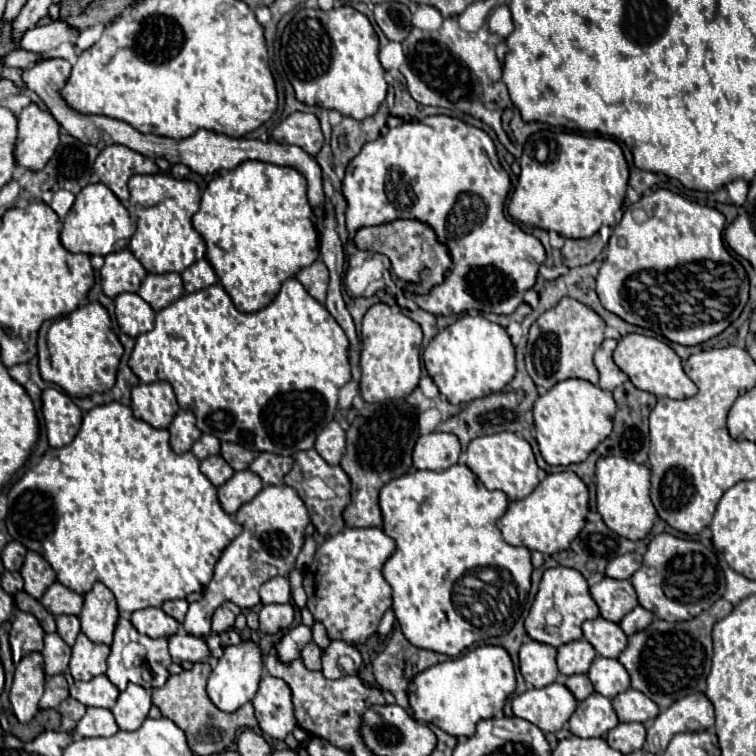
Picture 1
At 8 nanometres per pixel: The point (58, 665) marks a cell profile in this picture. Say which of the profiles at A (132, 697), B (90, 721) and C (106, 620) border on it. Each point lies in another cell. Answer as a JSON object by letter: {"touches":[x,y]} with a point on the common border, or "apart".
{"A":"apart","B":"apart","C":"apart"}

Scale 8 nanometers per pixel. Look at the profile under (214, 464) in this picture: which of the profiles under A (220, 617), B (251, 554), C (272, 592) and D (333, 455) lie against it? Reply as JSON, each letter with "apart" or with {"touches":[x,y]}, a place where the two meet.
{"A":"apart","B":"apart","C":"apart","D":"apart"}

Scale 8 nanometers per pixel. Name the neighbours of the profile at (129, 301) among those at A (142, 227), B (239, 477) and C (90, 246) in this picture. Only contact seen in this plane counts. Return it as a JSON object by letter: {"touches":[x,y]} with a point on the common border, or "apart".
{"A":"apart","B":"apart","C":"apart"}

